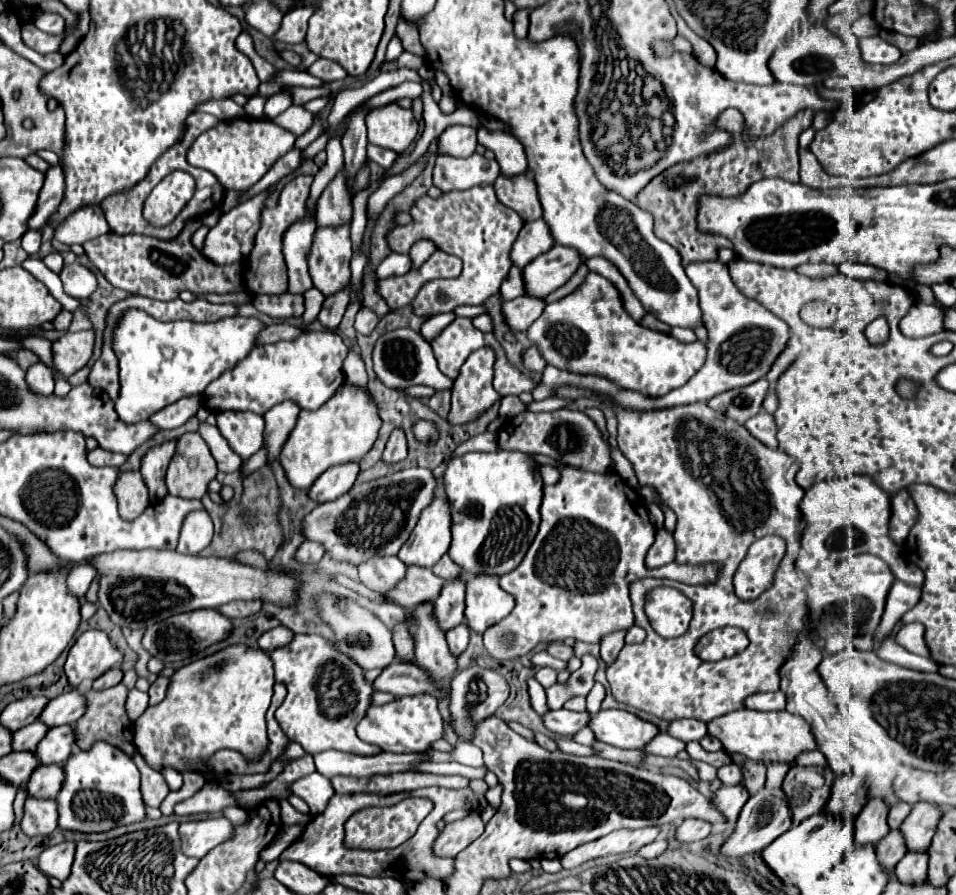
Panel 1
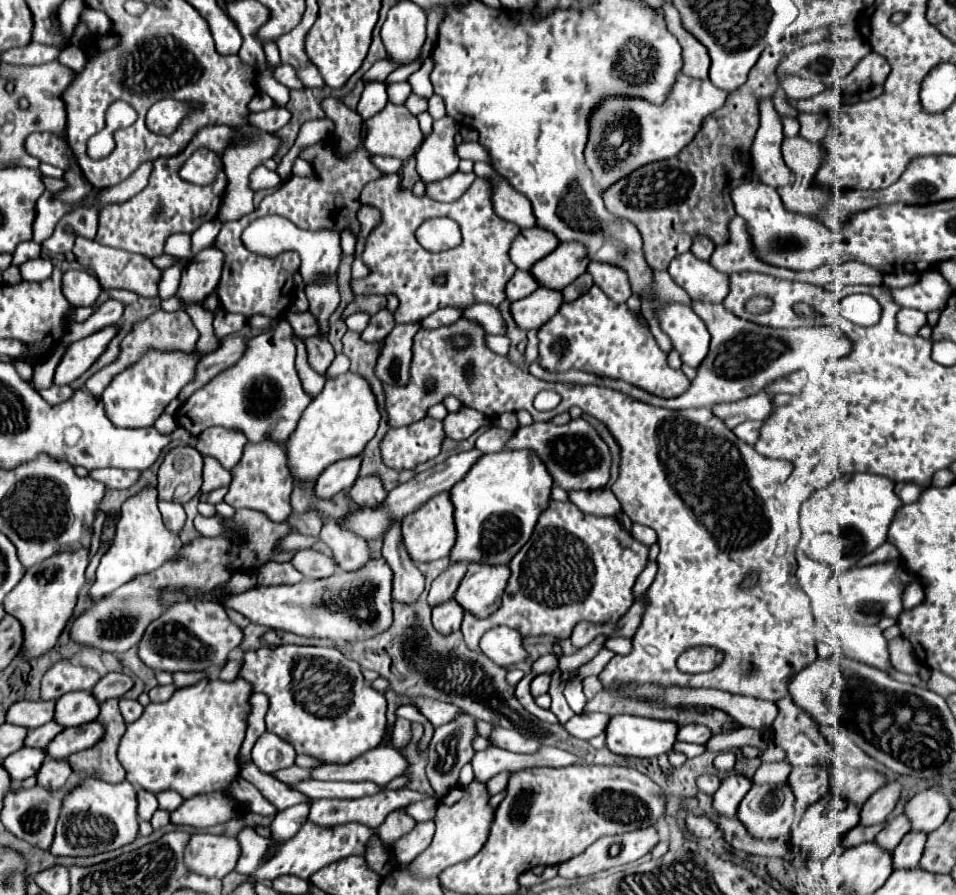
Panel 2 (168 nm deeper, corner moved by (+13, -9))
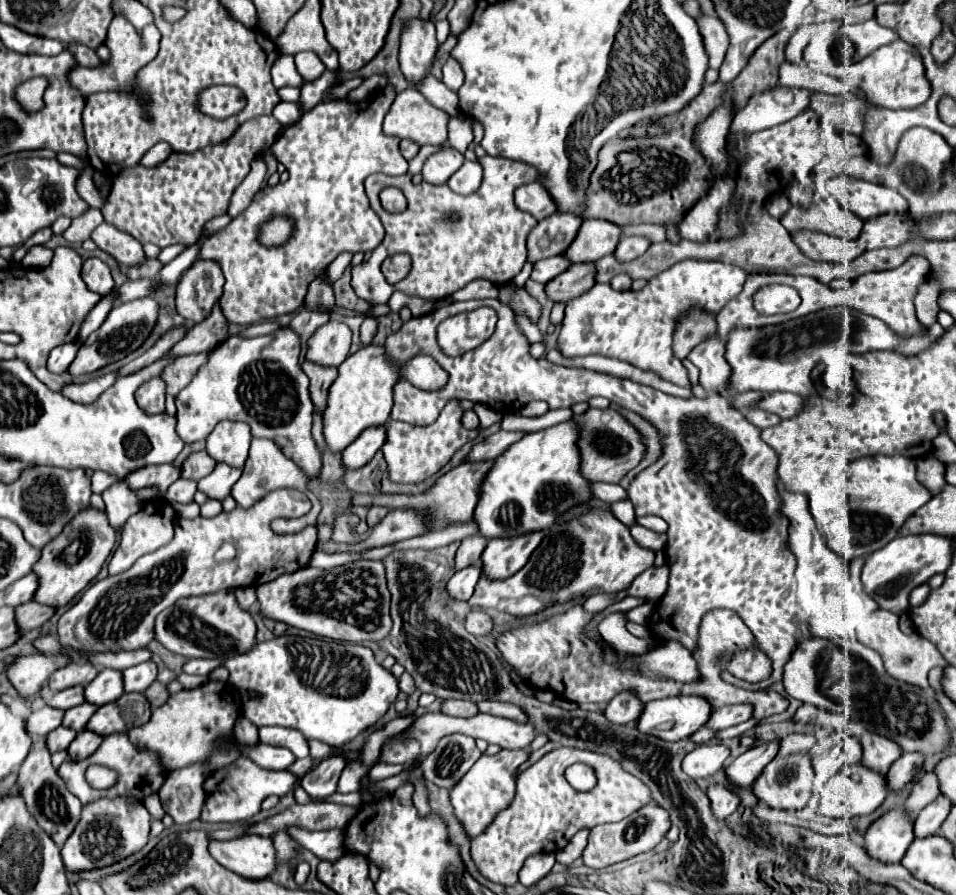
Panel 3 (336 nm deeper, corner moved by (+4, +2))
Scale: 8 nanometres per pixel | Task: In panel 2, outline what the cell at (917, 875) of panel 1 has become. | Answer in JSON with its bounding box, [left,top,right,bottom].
[893,832,927,870]

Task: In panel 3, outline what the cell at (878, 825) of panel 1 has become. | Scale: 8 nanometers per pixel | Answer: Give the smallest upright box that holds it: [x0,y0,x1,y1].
[886,753,924,789]

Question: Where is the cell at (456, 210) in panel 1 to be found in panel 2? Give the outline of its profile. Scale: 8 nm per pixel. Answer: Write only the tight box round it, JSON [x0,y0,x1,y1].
[353,174,519,324]

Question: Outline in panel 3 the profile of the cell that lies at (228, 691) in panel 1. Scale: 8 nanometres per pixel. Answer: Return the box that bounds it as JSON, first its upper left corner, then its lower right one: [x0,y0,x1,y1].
[128,681,242,775]

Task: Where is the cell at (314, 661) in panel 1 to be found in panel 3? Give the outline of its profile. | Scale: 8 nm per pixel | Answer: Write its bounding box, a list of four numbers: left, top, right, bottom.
[224,635,398,747]

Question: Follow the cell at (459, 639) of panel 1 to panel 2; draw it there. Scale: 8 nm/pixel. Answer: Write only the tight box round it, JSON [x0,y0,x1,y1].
[433,600,463,636]

